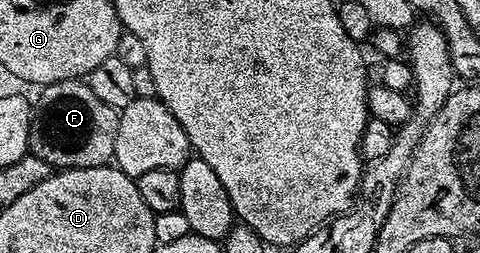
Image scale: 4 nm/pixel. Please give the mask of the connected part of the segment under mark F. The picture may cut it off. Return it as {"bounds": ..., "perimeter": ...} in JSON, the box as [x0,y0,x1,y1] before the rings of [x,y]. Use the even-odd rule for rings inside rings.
{"bounds":[28,80,119,170],"perimeter":[[[87,80],[59,81],[53,85],[45,85],[39,90],[40,98],[35,98],[30,123],[30,139],[28,147],[32,154],[52,166],[53,170],[89,169],[109,164],[114,158],[114,139],[118,139],[119,112],[110,107],[110,103],[102,103],[94,91],[90,91]]]}

